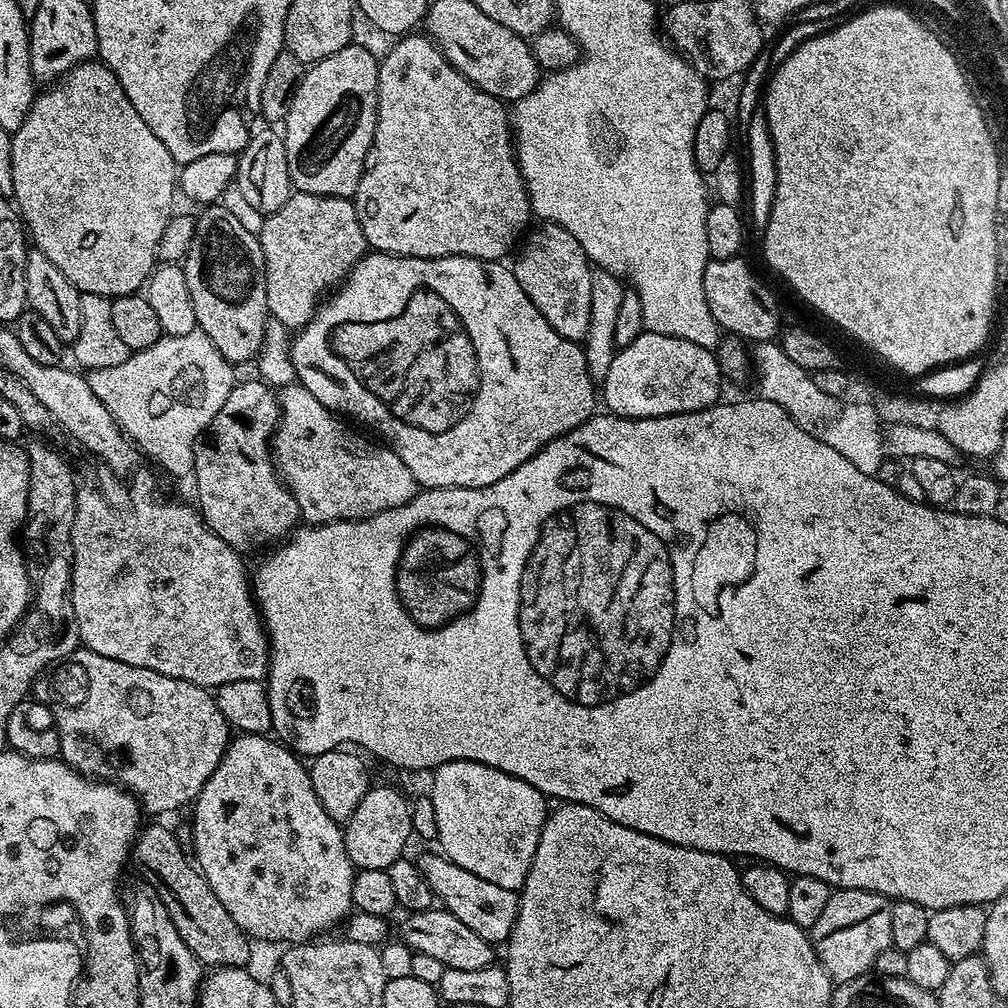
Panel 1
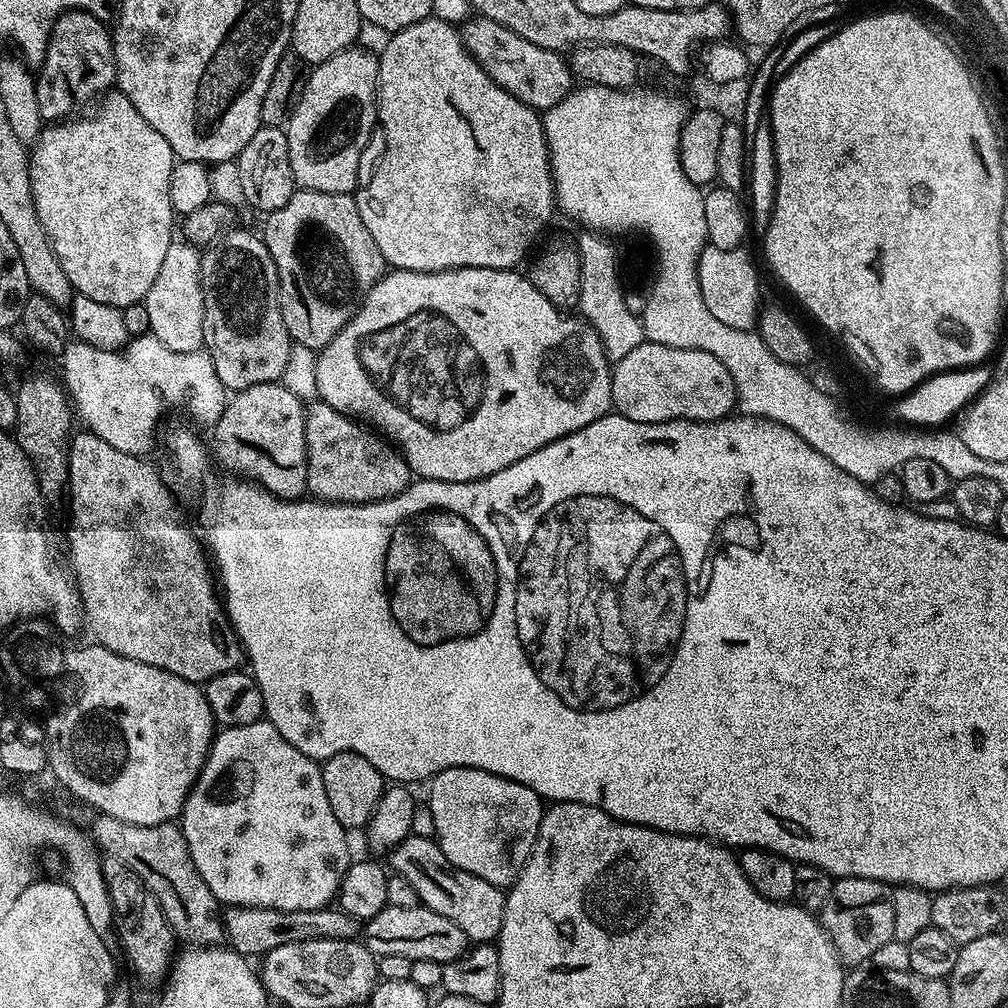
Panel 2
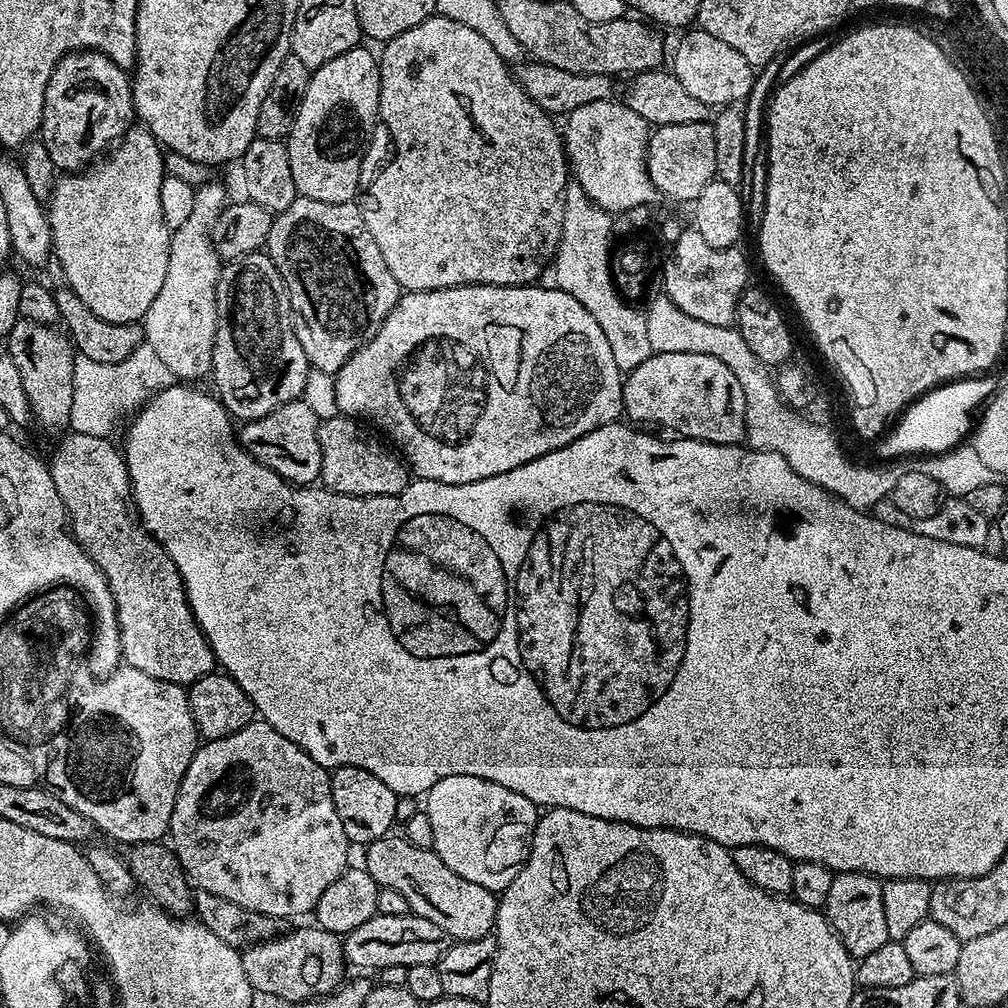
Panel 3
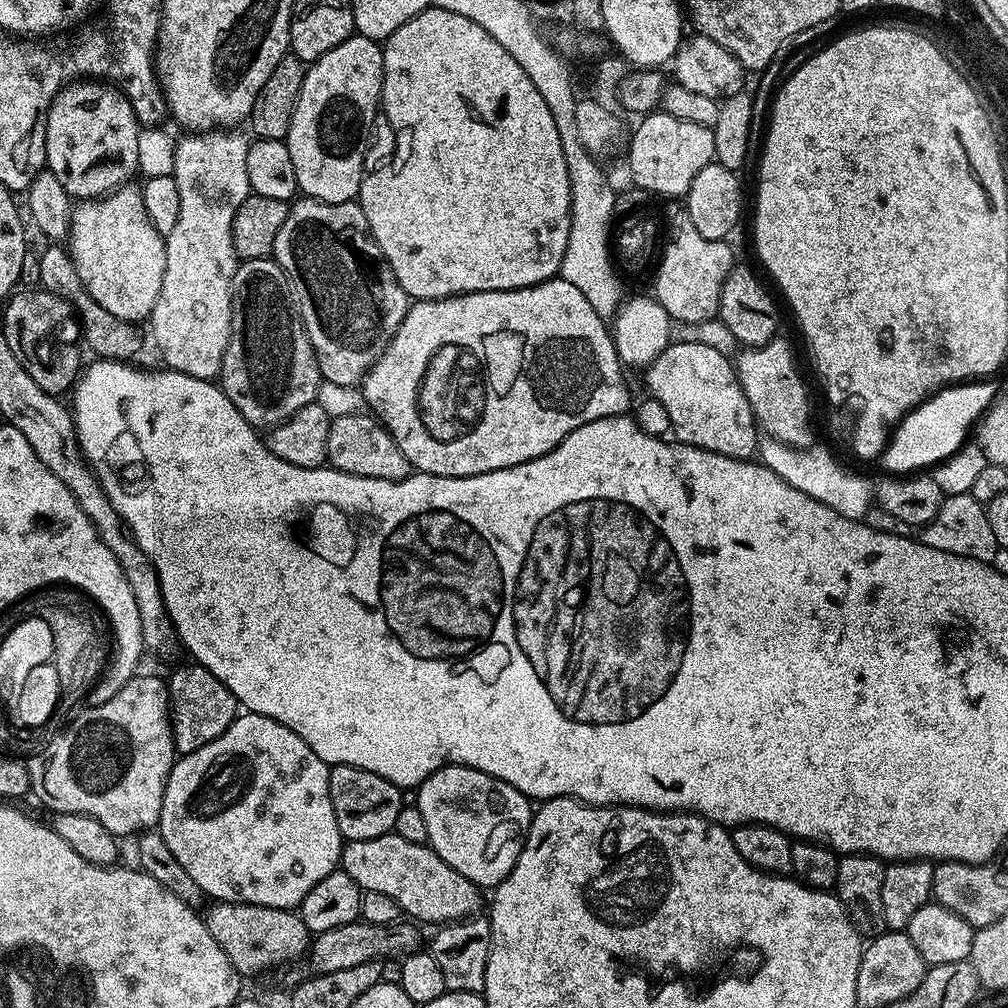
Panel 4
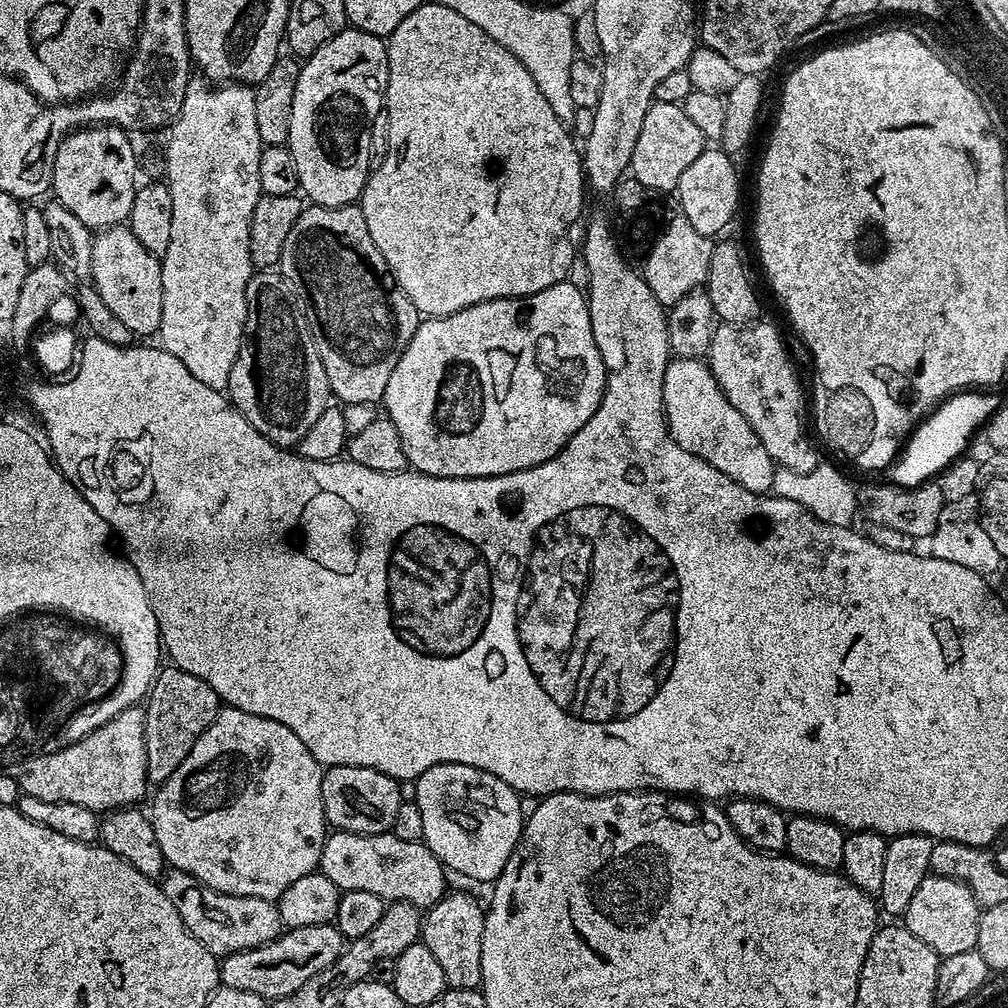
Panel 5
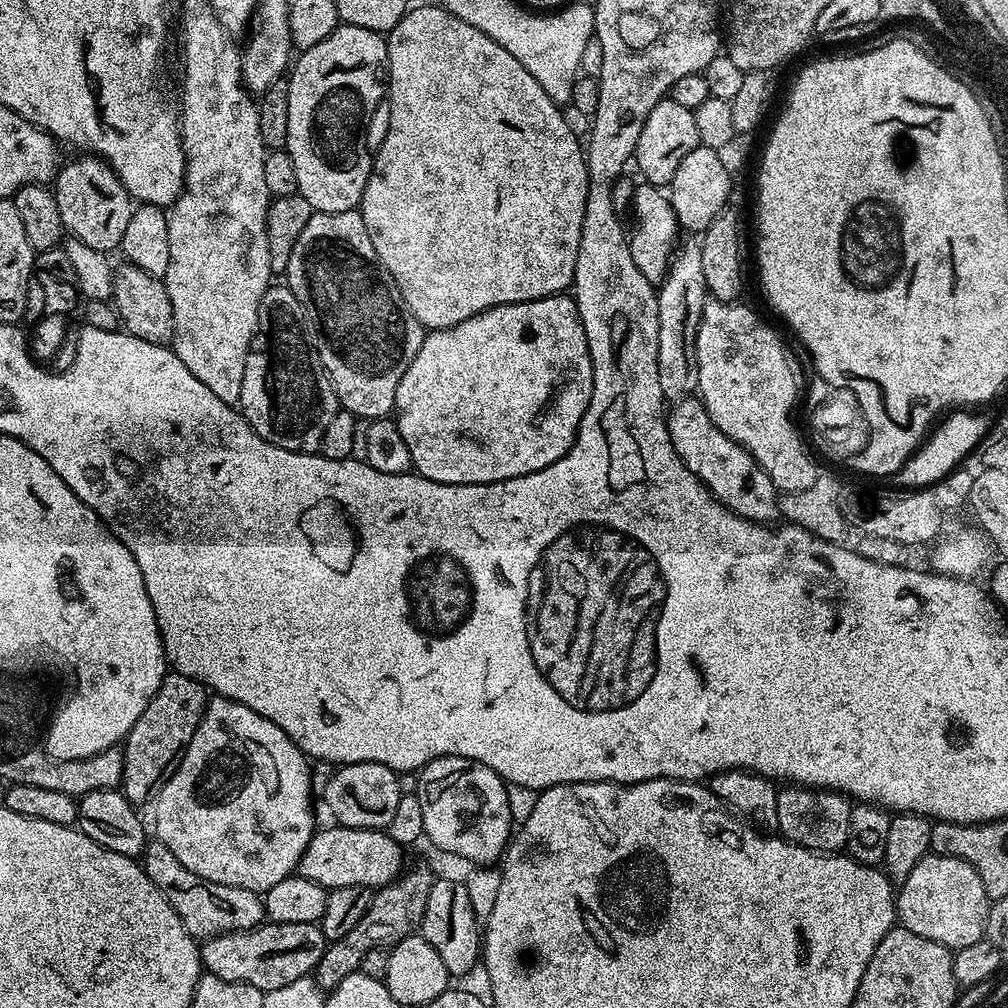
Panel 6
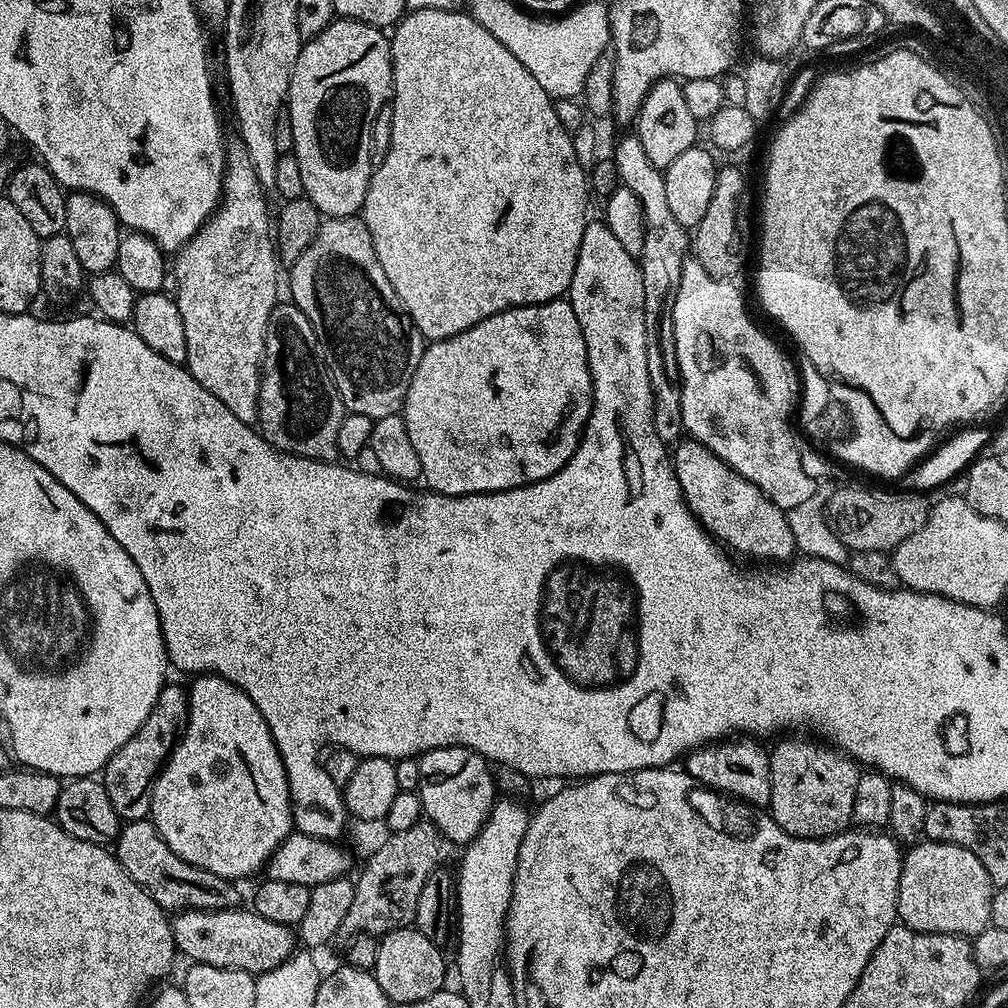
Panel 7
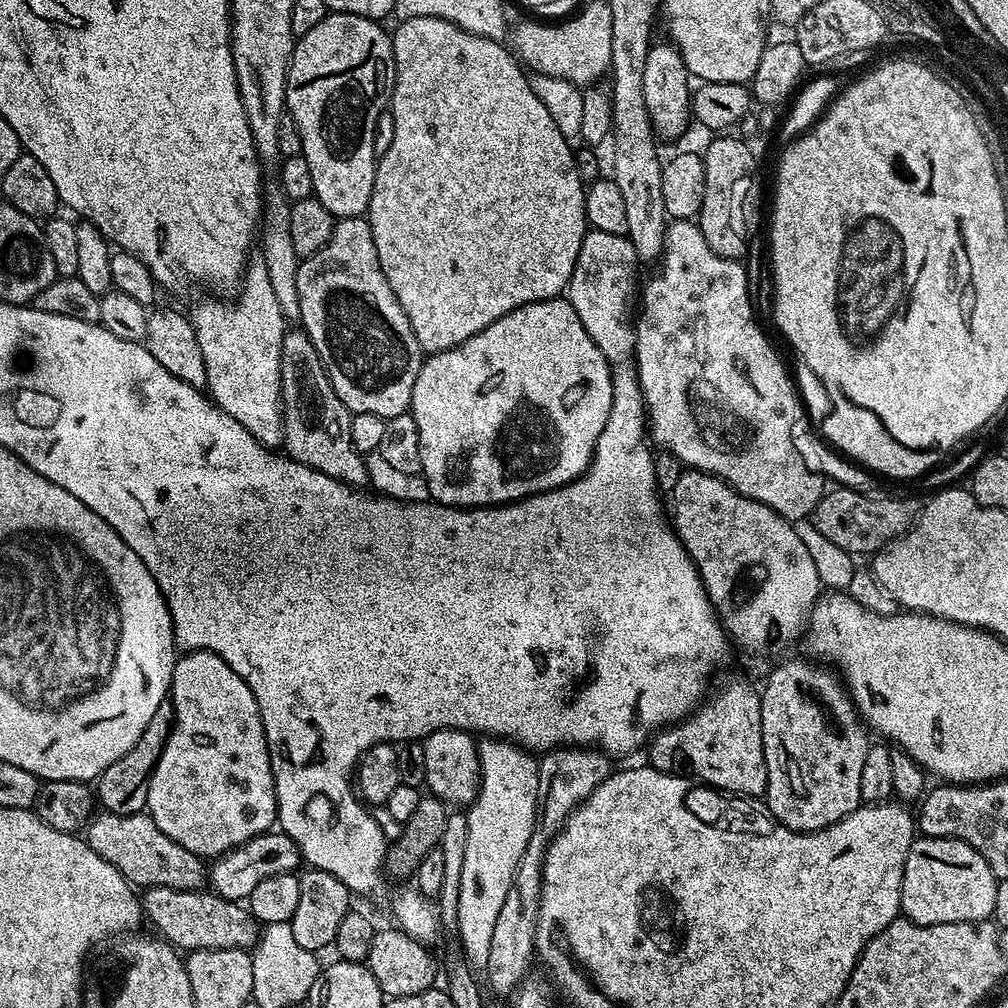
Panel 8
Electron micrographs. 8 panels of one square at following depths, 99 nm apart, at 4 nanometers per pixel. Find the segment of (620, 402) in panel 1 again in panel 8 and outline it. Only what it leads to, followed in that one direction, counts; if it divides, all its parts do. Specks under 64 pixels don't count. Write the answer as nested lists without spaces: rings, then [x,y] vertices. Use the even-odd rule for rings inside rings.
[[[688,468],[682,472],[677,485],[670,493],[670,499],[672,499],[670,516],[674,521],[674,531],[683,540],[684,549],[688,551],[690,558],[695,562],[696,568],[700,572],[700,580],[704,583],[708,601],[716,609],[716,615],[720,617],[720,623],[723,624],[725,632],[728,633],[731,643],[735,647],[737,644],[738,647],[753,652],[756,656],[768,656],[771,652],[782,651],[787,644],[792,644],[795,640],[797,643],[805,631],[808,615],[811,614],[816,599],[822,595],[822,585],[818,578],[818,570],[814,570],[814,558],[810,558],[810,550],[806,550],[806,546],[802,546],[802,538],[798,538],[793,521],[780,516],[770,506],[759,504],[757,500],[751,500],[749,496],[743,496],[742,493],[734,491],[726,481],[711,476],[708,472],[700,472],[696,468]]]

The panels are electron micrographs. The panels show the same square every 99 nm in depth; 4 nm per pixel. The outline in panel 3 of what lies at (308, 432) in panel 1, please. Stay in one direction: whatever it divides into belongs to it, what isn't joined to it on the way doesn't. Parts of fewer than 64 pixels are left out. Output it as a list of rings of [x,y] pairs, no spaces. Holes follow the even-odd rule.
[[[339,414],[319,421],[319,426],[320,480],[323,487],[339,492],[341,496],[393,496],[409,484],[410,469],[407,463],[387,443],[379,444],[364,429],[367,427],[363,423]]]

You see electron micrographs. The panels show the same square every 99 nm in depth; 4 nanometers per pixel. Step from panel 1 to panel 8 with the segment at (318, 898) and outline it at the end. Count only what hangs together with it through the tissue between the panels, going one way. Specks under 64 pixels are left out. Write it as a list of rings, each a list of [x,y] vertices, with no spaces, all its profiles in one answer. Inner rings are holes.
[[[203,650],[183,653],[177,659],[172,671],[170,699],[176,720],[148,780],[147,815],[166,838],[174,838],[190,854],[201,858],[224,856],[277,823],[274,778],[258,702],[250,686],[218,654]]]

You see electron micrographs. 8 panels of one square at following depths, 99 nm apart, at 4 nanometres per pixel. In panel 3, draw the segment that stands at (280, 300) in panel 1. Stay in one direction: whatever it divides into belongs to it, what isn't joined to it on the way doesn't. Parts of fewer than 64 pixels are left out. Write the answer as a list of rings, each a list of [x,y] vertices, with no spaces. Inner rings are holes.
[[[297,195],[294,203],[286,206],[286,210],[275,213],[266,251],[278,274],[282,274],[284,279],[294,334],[298,334],[298,342],[302,342],[302,350],[309,365],[320,371],[335,374],[354,351],[353,345],[348,345],[348,339],[359,328],[379,328],[402,295],[400,283],[394,274],[390,274],[390,266],[386,266],[386,258],[382,258],[382,250],[378,250],[378,242],[374,242],[366,226],[366,218],[362,218],[359,203],[351,200],[320,202]]]

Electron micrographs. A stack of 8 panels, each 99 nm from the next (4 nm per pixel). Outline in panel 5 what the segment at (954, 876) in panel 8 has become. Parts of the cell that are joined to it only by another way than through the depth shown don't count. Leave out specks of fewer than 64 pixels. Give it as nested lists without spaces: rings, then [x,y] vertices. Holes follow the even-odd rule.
[[[929,874],[922,886],[914,893],[910,906],[906,906],[902,917],[903,927],[930,946],[940,957],[950,954],[966,954],[973,951],[978,942],[978,922],[982,905],[974,898],[974,894],[962,882],[945,876]]]

